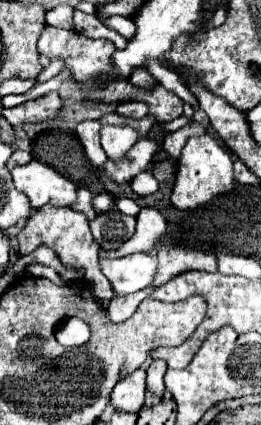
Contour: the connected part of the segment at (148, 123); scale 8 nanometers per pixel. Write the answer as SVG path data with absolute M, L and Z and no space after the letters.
M144 117L144 119L140 119L140 121L136 121L136 119L128 119L126 123L122 123L122 125L130 125L132 129L138 129L140 133L138 133L138 137L142 139L142 137L146 137L148 135L148 131L152 129L152 125L154 125L156 121L154 121L154 117Z

